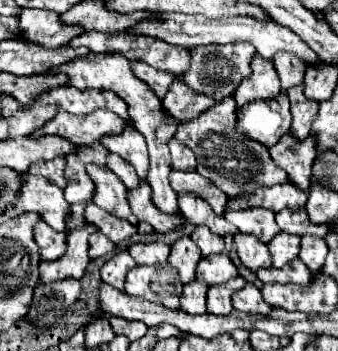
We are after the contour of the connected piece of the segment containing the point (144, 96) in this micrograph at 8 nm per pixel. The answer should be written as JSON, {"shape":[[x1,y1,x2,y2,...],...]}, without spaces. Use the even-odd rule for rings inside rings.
{"shape":[[87,54,81,58,75,58,71,62,67,62,65,66,59,66,57,70,49,70,45,74,65,74,67,76,67,86,73,86,77,90,111,90,117,96,121,96,127,106,129,106,129,116,133,118,133,126,145,136,147,140,147,148,149,148,149,158,151,158,151,168,147,174,147,184,153,190,153,204,165,212,165,214,175,214,177,208,177,192,173,192,171,184,169,184,169,172,171,172,171,156,169,156,169,148,167,142,175,136,177,130,177,122,163,110,161,100,149,90,149,86,145,86,145,82,141,82,129,66,129,60,121,54]]}

